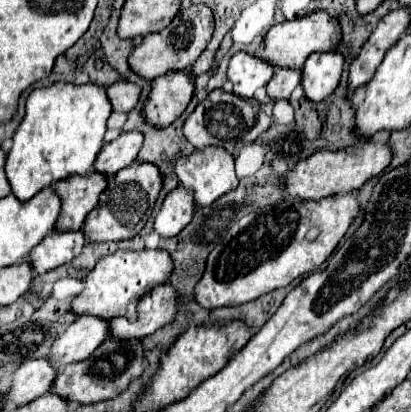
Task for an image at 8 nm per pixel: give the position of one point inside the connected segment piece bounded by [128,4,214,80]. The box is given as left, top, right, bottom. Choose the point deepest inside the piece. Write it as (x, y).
(175, 48)

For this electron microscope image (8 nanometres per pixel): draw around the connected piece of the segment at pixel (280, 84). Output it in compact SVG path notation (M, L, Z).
M276 68L272 80L268 82L266 90L270 98L290 98L292 90L302 84L302 72L300 70L290 70L290 68Z

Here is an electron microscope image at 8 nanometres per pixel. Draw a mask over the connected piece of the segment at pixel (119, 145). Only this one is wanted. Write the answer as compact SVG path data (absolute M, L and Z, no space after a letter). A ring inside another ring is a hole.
M138 130L120 134L116 140L104 144L94 162L94 170L106 176L114 176L118 170L130 166L136 160L142 144L144 144L144 134Z

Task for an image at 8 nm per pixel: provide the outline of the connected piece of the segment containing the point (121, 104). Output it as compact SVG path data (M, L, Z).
M120 80L112 86L108 86L106 92L108 92L108 98L112 100L114 112L130 112L138 104L142 88L128 80Z

